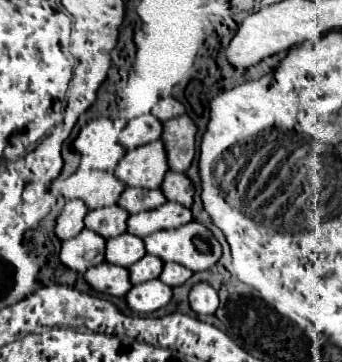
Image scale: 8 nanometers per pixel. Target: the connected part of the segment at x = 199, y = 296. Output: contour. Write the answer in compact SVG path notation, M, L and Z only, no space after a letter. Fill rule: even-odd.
M203 281L203 283L197 283L191 289L189 303L191 303L191 309L197 315L211 315L219 307L219 295L217 295L217 291L209 283Z

